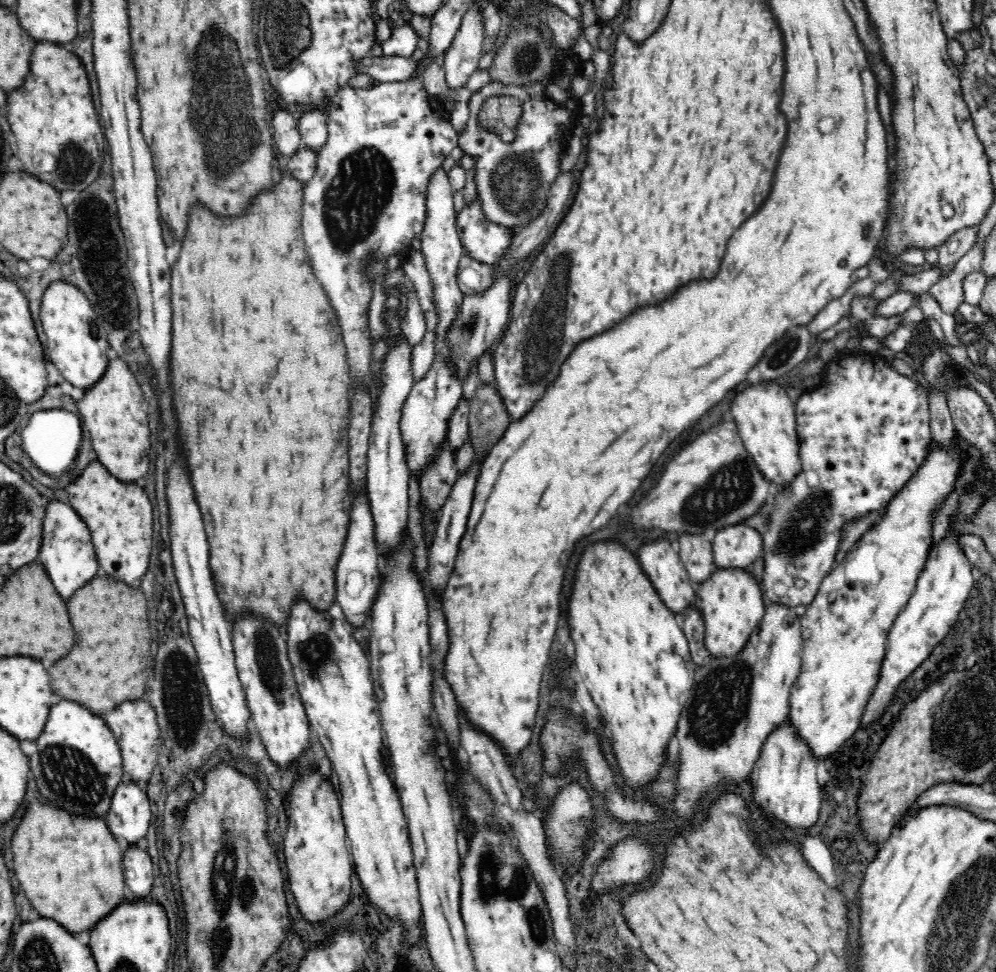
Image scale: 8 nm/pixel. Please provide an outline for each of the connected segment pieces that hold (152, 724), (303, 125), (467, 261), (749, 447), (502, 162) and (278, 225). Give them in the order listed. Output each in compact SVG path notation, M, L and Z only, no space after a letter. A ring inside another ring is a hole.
M132 700L132 702L124 702L120 706L111 708L110 711L101 714L101 717L106 721L118 741L123 760L123 770L128 772L132 781L145 786L152 776L154 766L159 762L159 756L162 754L163 742L154 707L144 700Z
M322 110L304 112L297 121L302 144L318 152L327 142L327 120L327 113Z
M462 255L457 270L457 283L463 295L480 295L494 282L496 269L491 264L484 264Z
M773 381L749 384L734 398L731 413L742 443L760 473L771 483L786 487L801 469L795 403L786 389Z
M572 51L568 52L563 58L558 58L548 72L548 76L540 82L528 84L528 86L516 86L515 84L502 84L497 80L490 80L487 85L483 86L477 93L470 95L469 119L463 133L458 133L458 146L464 151L464 154L474 156L476 159L475 183L477 186L477 197L480 199L480 205L484 209L484 215L492 223L500 224L504 227L514 229L517 233L525 224L534 220L543 210L546 204L547 194L550 190L554 179L560 174L560 162L563 156L564 143L569 138L575 121L584 118L580 108L580 100L575 98L572 91L568 91L570 80L573 76L581 74L582 64L578 55ZM491 97L516 97L520 99L521 115L516 125L516 138L514 142L505 143L504 139L491 130L491 126L479 124L478 114L482 110L482 104L487 102Z
M284 174L278 183L274 183L272 190L260 192L260 196L256 196L256 200L252 200L246 212L238 218L216 216L202 204L192 204L178 259L171 269L170 390L172 390L172 402L178 412L180 438L184 440L182 444L184 444L186 462L192 472L190 476L196 488L196 500L202 510L206 534L210 540L212 579L216 582L218 598L224 607L224 612L228 612L230 620L234 620L242 612L252 610L250 612L252 615L260 614L260 617L268 618L276 624L287 624L290 606L294 604L296 598L300 601L304 599L318 611L328 610L336 601L337 562L343 551L350 524L353 498L350 496L350 475L348 475L349 415L346 416L349 414L350 368L336 312L329 304L324 287L320 288L320 281L312 274L312 268L308 264L308 256L302 240L302 228L300 228L302 204L302 183L292 178L290 174Z

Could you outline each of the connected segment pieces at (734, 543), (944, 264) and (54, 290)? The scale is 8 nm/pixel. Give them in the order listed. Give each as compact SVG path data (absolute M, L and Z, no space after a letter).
M743 522L734 523L716 530L711 535L711 541L713 559L716 567L720 569L750 569L752 562L763 554L763 538L761 534L756 529L744 525Z
M978 225L954 232L938 249L939 263L934 267L948 274L955 267L956 262L974 246L976 234L978 234Z
M52 281L43 294L39 315L46 333L44 353L47 362L54 363L70 384L86 391L102 378L109 363L106 355L109 340L100 315L96 316L86 294L68 282Z

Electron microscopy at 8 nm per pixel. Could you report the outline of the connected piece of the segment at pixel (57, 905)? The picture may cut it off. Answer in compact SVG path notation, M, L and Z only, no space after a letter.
M32 802L12 836L12 868L38 914L52 918L66 930L78 934L90 930L124 900L126 884L122 876L122 850L116 840L102 818L72 816L50 802Z

